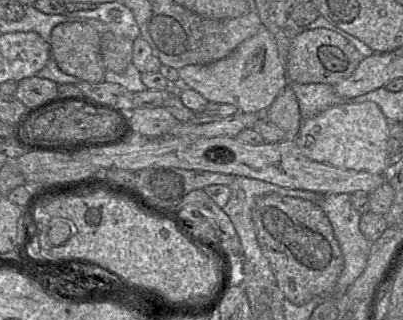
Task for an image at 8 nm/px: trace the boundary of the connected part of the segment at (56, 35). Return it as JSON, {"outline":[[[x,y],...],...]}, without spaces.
{"outline":[[[83,22],[60,23],[51,32],[51,55],[64,73],[91,83],[103,82],[100,36]]]}

